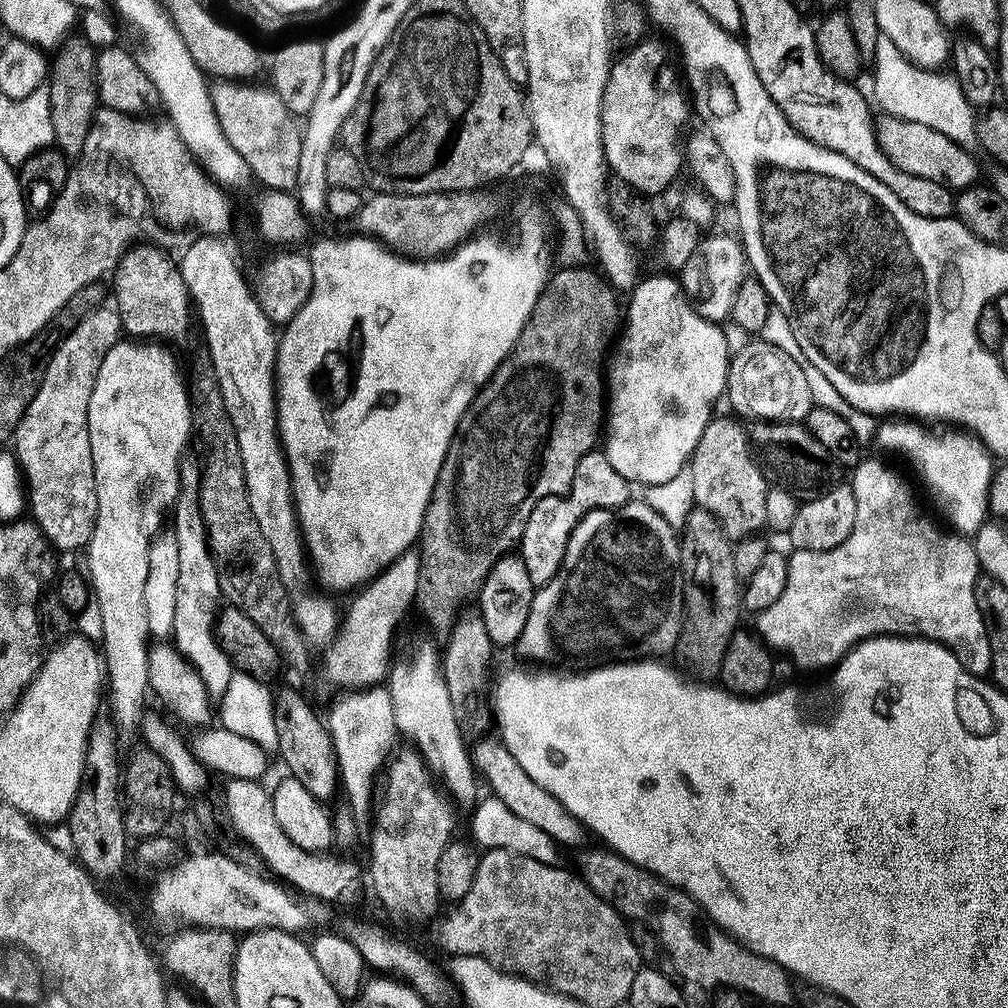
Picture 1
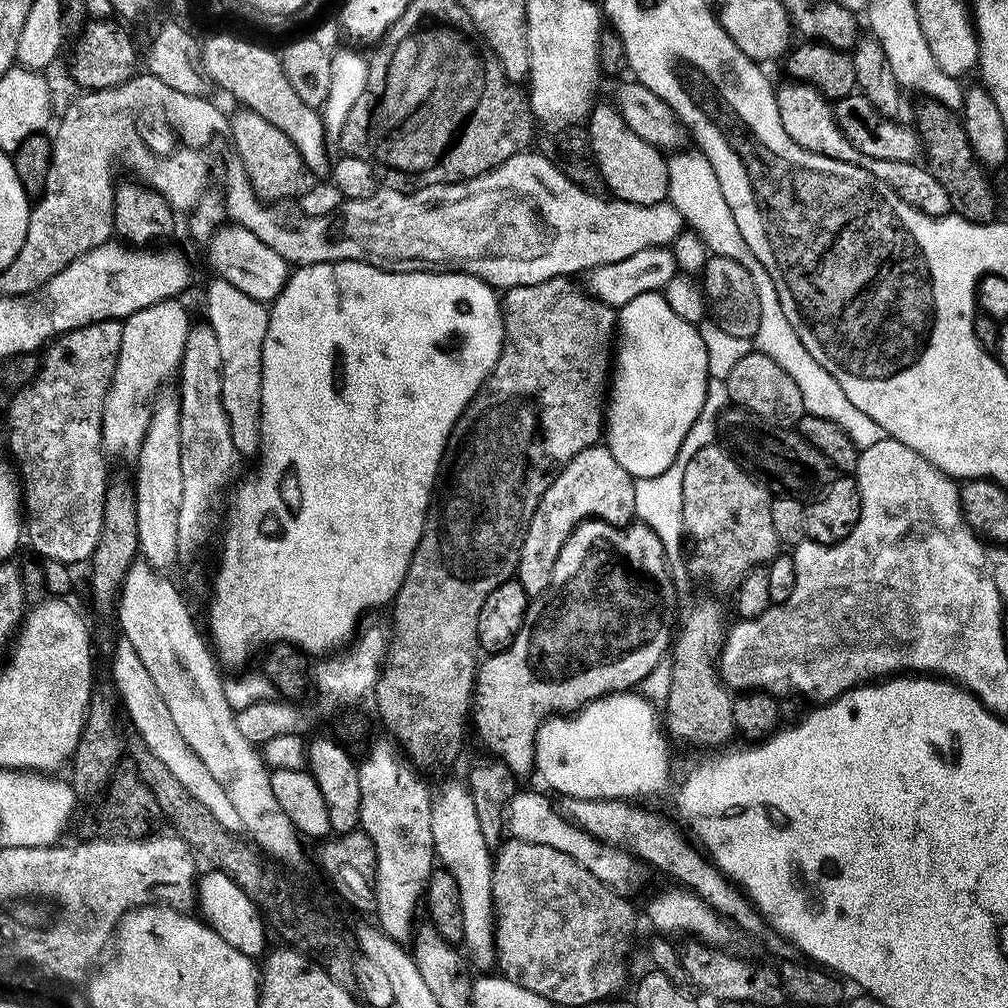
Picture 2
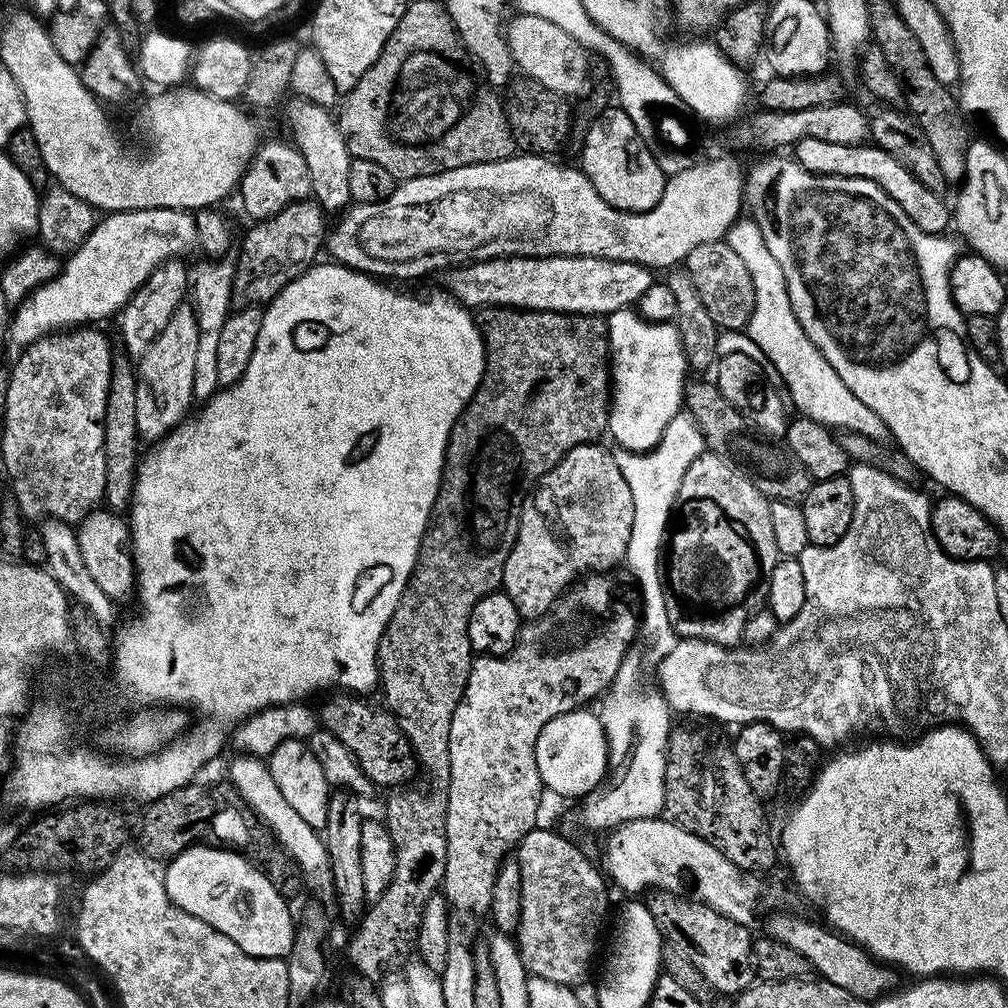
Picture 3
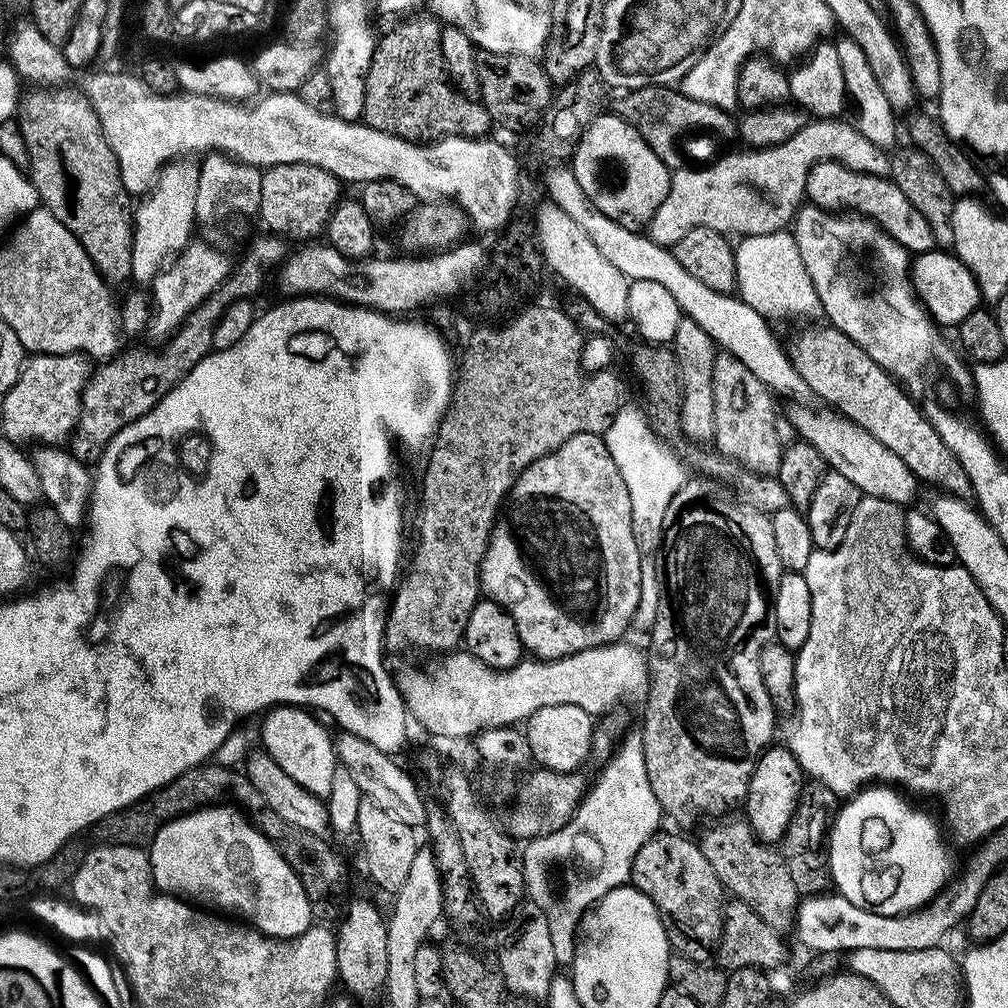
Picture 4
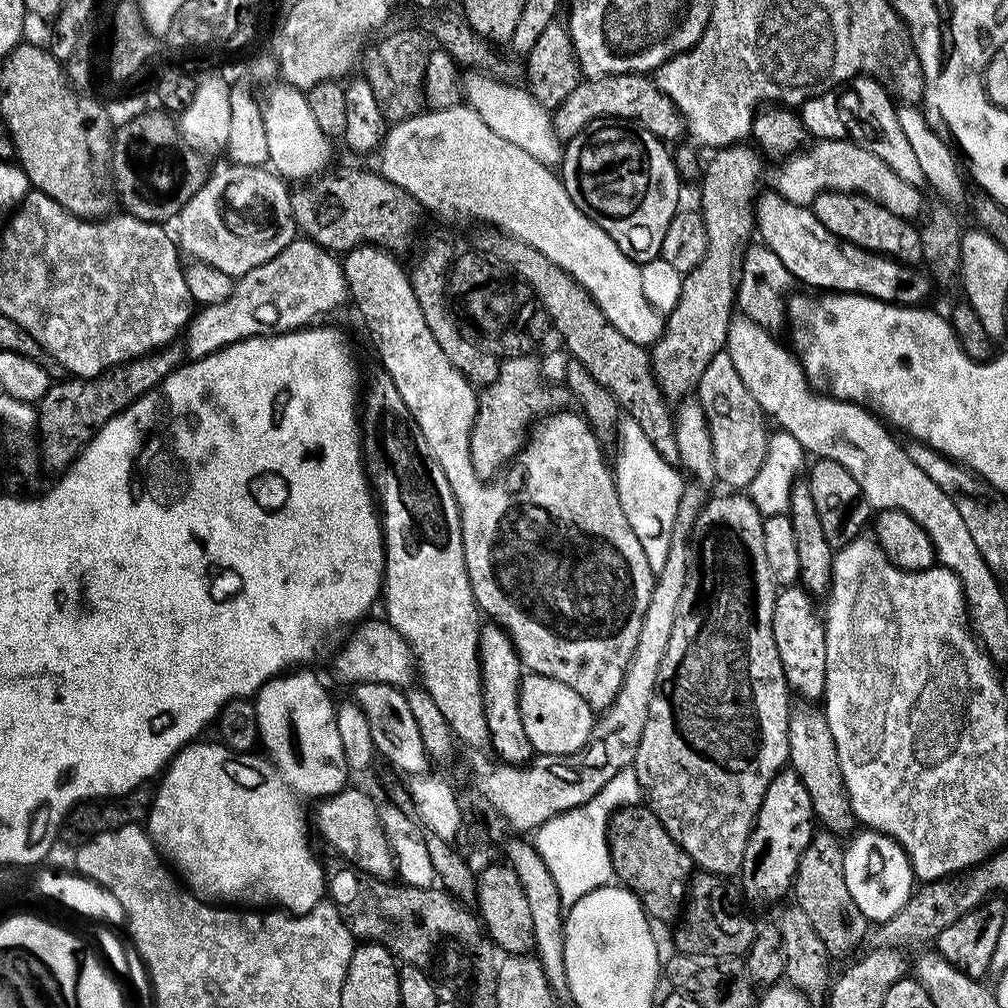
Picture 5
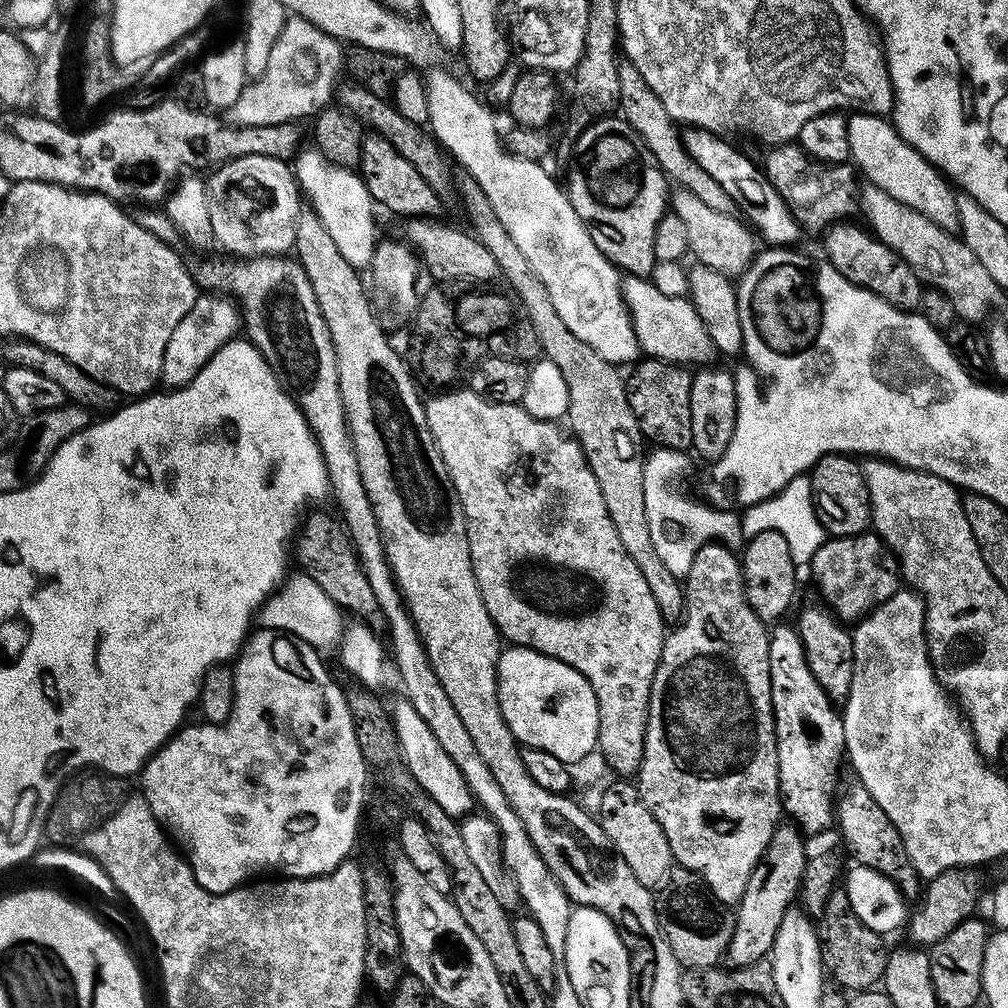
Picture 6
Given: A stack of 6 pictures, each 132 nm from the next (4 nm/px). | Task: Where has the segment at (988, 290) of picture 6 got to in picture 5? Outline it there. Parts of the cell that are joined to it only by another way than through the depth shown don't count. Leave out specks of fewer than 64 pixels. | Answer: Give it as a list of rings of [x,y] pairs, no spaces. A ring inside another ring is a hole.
[[[852,138],[821,140],[807,150],[787,157],[781,164],[784,165],[776,176],[775,191],[795,204],[811,206],[814,198],[823,192],[856,192],[859,196],[868,196],[878,202],[878,206],[886,206],[886,210],[904,220],[915,221],[916,215],[924,208],[924,196],[917,185],[898,178],[898,174],[894,174],[894,170],[890,170],[890,166],[886,166],[886,162],[882,162],[871,147],[864,145],[863,148],[855,144]]]

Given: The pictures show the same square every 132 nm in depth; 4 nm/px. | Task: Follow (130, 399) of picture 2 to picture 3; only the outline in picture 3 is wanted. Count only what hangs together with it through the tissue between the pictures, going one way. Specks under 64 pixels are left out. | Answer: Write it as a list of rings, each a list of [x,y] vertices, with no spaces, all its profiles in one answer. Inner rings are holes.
[[[180,258],[167,260],[165,264],[159,264],[150,274],[148,281],[128,299],[119,313],[120,336],[124,339],[127,355],[132,358],[139,358],[144,355],[154,338],[166,330],[166,322],[178,310],[186,300],[190,292],[190,268],[184,265],[185,261]]]

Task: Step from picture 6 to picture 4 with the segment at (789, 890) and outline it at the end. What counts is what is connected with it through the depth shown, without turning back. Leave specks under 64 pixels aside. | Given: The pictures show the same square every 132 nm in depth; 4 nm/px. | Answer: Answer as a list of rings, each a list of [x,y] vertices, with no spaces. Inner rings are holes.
[[[774,744],[765,749],[752,770],[747,794],[742,802],[745,819],[761,841],[771,844],[781,841],[797,807],[803,783],[803,768],[785,745]]]

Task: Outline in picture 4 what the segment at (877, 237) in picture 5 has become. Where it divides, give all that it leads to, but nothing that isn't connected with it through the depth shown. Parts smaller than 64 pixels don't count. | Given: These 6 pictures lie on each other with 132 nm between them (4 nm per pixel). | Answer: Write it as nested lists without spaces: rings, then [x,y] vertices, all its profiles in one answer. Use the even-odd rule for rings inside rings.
[[[823,160],[806,174],[804,195],[807,203],[817,208],[851,210],[876,221],[877,226],[886,230],[886,234],[890,234],[890,238],[894,238],[894,242],[898,242],[910,254],[931,252],[937,247],[934,233],[921,210],[902,194],[902,190],[888,176],[864,174],[833,160]]]

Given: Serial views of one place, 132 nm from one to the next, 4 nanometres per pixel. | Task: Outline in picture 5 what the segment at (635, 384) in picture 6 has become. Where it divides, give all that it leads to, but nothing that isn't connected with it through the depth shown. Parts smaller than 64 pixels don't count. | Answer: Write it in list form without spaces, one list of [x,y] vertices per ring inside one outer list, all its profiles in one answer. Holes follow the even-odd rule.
[[[741,142],[729,144],[727,148],[717,148],[711,155],[703,165],[698,180],[698,211],[706,222],[706,254],[702,254],[702,262],[698,262],[694,270],[683,273],[678,302],[674,310],[667,313],[663,334],[650,348],[652,373],[660,393],[669,402],[680,402],[691,397],[706,366],[710,366],[710,358],[725,351],[730,322],[737,307],[738,265],[741,263],[742,249],[754,236],[754,201],[758,195],[756,183],[765,163],[761,153],[751,143]]]

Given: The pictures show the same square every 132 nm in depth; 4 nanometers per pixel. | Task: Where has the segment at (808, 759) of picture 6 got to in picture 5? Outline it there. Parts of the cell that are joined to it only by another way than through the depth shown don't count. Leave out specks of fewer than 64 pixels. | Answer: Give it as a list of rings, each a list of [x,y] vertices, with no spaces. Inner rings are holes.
[[[799,583],[781,587],[774,602],[774,646],[778,646],[789,689],[804,702],[819,701],[826,686],[826,630],[821,609],[816,609],[815,603],[812,593]]]

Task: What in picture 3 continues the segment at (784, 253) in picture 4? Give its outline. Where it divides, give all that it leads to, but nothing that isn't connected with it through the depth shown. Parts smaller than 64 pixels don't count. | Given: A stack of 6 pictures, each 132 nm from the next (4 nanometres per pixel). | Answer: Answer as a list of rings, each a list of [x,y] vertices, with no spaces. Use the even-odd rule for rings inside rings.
[[[741,218],[728,230],[726,237],[730,250],[738,253],[738,258],[746,262],[746,270],[750,270],[750,282],[754,282],[754,310],[746,329],[747,336],[757,344],[764,355],[764,360],[782,376],[784,388],[791,400],[791,407],[801,416],[808,416],[831,430],[841,433],[864,435],[866,438],[884,442],[889,439],[888,427],[878,418],[866,402],[858,402],[838,378],[834,366],[822,358],[818,346],[806,338],[798,318],[794,314],[794,306],[790,306],[790,294],[786,290],[786,278],[782,278],[782,266],[778,266],[778,258],[766,250],[766,242],[762,242],[762,232],[758,230],[756,221]]]

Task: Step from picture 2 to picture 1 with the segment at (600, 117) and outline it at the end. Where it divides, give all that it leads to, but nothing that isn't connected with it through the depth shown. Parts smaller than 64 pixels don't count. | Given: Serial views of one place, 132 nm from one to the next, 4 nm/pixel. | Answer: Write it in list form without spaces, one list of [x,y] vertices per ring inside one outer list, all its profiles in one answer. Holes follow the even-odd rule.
[[[645,38],[639,44],[627,49],[621,56],[624,57],[621,60],[619,57],[608,72],[606,90],[602,94],[604,159],[607,160],[615,179],[625,180],[631,188],[637,188],[639,192],[645,194],[664,192],[675,182],[680,167],[682,170],[686,164],[680,131],[688,120],[690,100],[686,95],[685,85],[681,83],[682,76],[678,71],[677,61],[676,64],[672,61],[672,56],[662,41]]]

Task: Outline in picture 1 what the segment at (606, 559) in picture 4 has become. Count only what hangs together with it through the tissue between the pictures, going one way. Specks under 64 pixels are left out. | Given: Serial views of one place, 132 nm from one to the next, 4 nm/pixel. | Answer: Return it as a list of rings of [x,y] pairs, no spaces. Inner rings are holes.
[[[600,450],[587,452],[574,470],[574,482],[563,496],[547,496],[538,502],[536,512],[530,514],[526,530],[518,545],[518,554],[530,574],[530,582],[537,586],[550,582],[557,568],[562,566],[570,534],[577,522],[596,508],[620,508],[630,499],[629,480],[611,466],[605,453]]]

